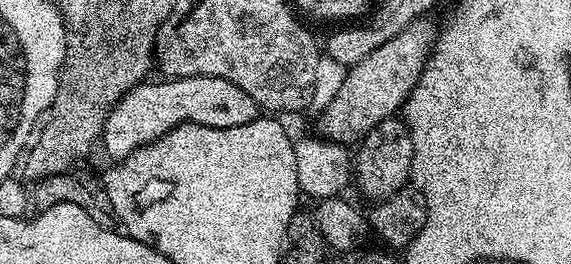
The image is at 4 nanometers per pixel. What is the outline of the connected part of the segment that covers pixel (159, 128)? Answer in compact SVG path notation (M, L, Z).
M185 75L168 77L165 83L145 81L130 89L113 106L112 112L104 122L102 148L109 155L109 160L124 159L131 151L153 143L170 129L183 123L197 123L214 129L230 129L239 123L249 123L257 118L258 108L255 101L238 85L222 77L209 75Z

